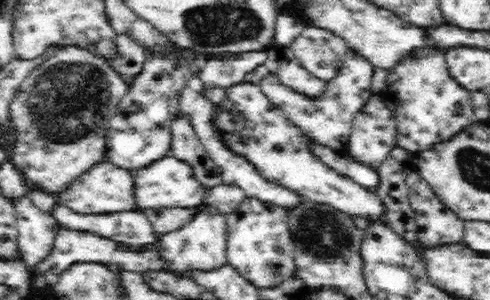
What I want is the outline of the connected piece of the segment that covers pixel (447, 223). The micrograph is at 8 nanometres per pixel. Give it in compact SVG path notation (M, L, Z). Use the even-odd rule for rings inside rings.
M418 169L407 173L405 184L409 187L410 205L416 212L418 241L428 247L460 243L464 237L464 221L438 199Z

